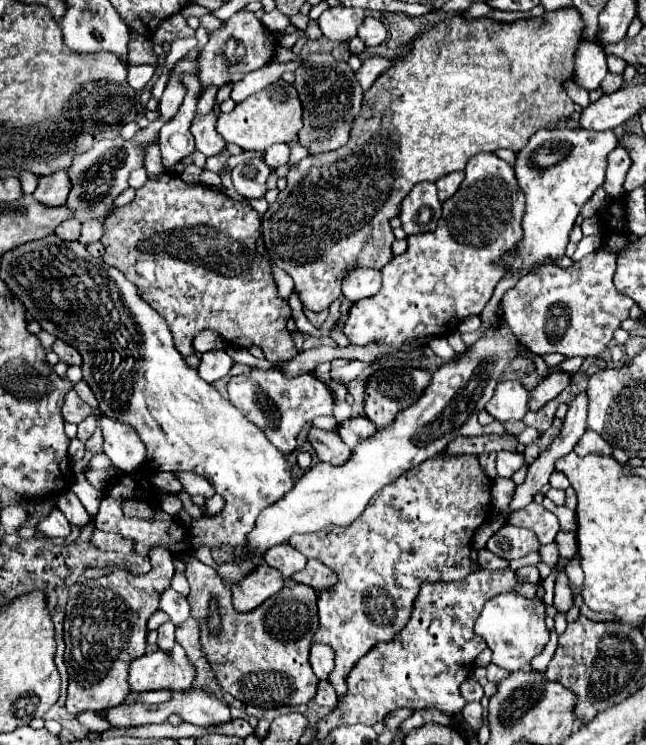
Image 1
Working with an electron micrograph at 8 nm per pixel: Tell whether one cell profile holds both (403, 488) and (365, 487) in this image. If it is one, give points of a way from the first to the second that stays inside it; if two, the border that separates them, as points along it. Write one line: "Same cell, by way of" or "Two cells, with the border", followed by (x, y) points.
Two cells, with the border (361, 515), (378, 491), (387, 487), (390, 483), (396, 482), (400, 475), (407, 473), (414, 467), (420, 466)

